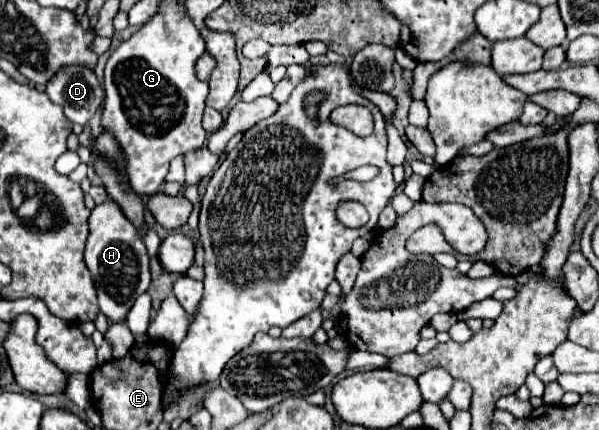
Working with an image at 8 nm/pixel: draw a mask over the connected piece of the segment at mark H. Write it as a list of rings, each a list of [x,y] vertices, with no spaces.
[[[112,200],[98,204],[90,214],[90,234],[84,262],[92,272],[92,280],[98,290],[100,312],[104,312],[112,322],[124,320],[136,296],[144,294],[150,286],[150,256],[140,232],[130,224],[130,220],[126,220],[122,210]]]

